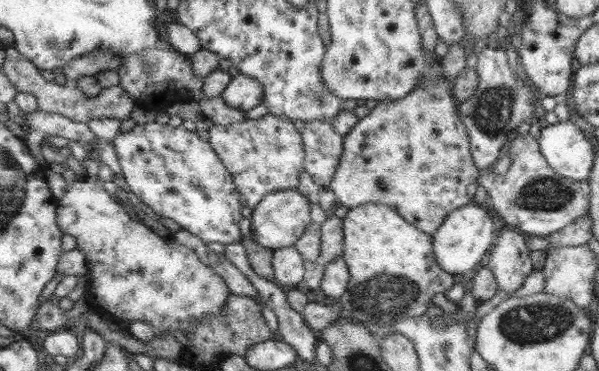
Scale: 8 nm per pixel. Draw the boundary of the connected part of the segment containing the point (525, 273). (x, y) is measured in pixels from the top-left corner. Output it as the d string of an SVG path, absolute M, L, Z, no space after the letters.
M516 231L499 232L497 243L486 267L493 273L498 287L513 295L533 272L530 250L525 236Z

